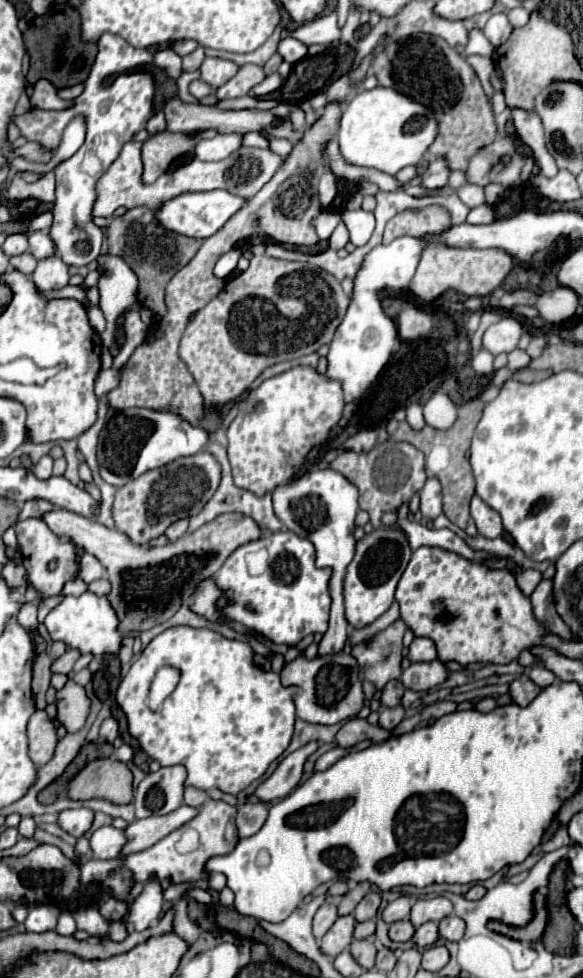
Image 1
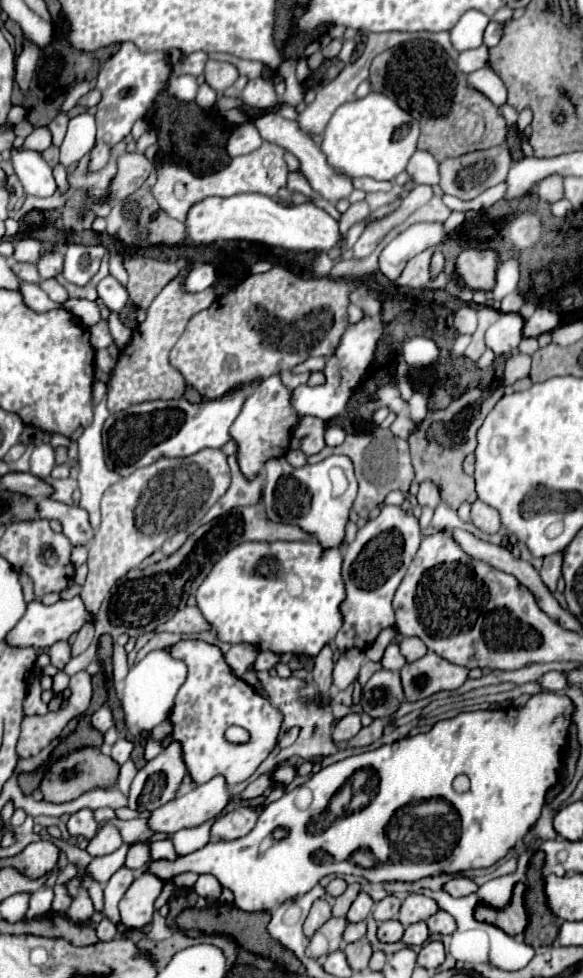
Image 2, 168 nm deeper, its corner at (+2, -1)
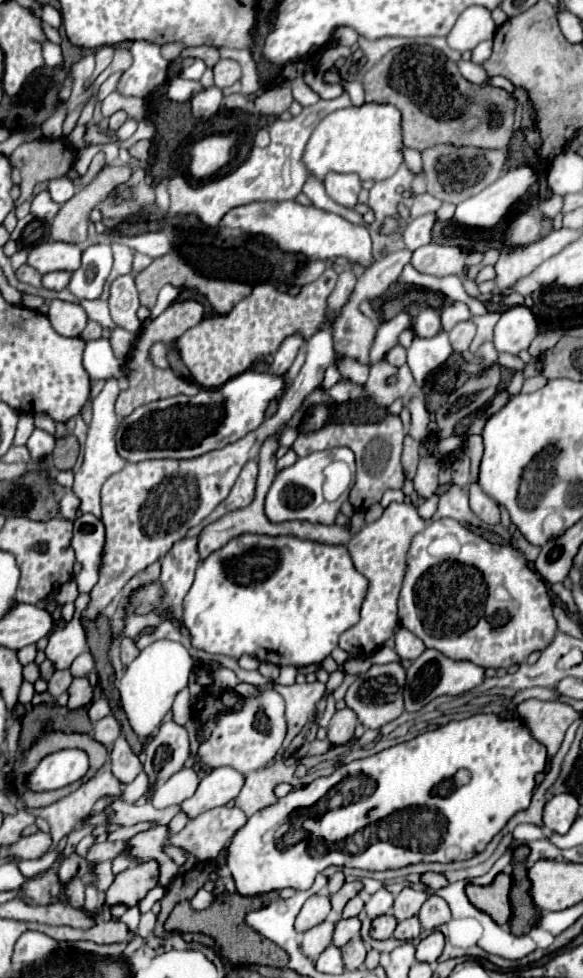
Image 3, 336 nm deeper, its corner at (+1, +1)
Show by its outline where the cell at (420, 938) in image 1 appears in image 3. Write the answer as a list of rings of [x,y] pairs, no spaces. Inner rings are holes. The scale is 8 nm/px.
[[[417,916],[399,922],[397,928],[395,928],[395,932],[393,932],[393,936],[397,940],[401,940],[401,942],[411,942],[411,940],[419,938],[419,934],[421,934],[421,924],[419,924]]]

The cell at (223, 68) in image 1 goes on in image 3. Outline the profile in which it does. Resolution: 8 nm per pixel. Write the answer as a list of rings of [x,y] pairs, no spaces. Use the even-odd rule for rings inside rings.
[[[219,60],[213,66],[213,72],[215,72],[215,86],[217,88],[227,88],[241,78],[241,66],[235,60]]]

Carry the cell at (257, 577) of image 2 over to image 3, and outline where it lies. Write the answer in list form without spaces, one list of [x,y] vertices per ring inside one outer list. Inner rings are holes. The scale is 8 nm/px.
[[[243,534],[233,538],[231,542],[227,542],[223,548],[215,550],[209,558],[201,560],[195,572],[195,582],[189,590],[189,594],[183,600],[183,610],[185,610],[185,628],[191,632],[191,642],[195,648],[201,648],[205,652],[211,654],[225,654],[225,656],[233,656],[239,658],[243,654],[251,654],[255,658],[259,658],[261,662],[271,662],[277,666],[309,666],[315,662],[321,662],[325,656],[331,654],[331,650],[337,646],[339,636],[351,628],[353,624],[357,624],[359,620],[359,608],[363,602],[367,590],[367,580],[353,568],[351,556],[347,552],[347,548],[343,544],[319,544],[319,542],[309,542],[309,540],[301,540],[295,536],[257,536],[257,534]]]

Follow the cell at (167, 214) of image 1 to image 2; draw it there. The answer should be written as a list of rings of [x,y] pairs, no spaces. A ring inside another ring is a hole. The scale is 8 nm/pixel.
[[[238,194],[232,198],[206,198],[188,212],[188,238],[196,244],[216,240],[248,240],[294,252],[328,252],[340,242],[338,222],[322,208],[306,202],[284,206],[264,194]]]

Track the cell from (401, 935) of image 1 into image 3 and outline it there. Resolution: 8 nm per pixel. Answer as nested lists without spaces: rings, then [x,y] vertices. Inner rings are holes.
[[[379,916],[371,924],[371,936],[375,940],[387,940],[393,936],[395,928],[397,928],[397,920],[393,916]]]

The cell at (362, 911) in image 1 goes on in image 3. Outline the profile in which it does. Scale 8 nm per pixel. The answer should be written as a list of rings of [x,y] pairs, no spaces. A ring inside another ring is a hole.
[[[355,896],[353,900],[349,900],[349,902],[347,902],[347,906],[345,906],[345,910],[343,910],[341,918],[353,918],[353,916],[359,916],[359,912],[363,910],[363,906],[365,906],[363,896]]]

